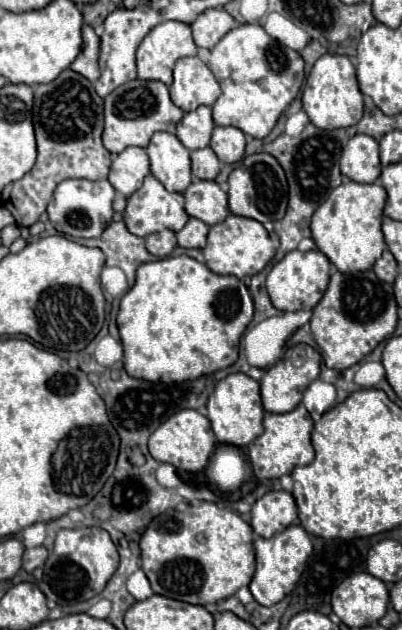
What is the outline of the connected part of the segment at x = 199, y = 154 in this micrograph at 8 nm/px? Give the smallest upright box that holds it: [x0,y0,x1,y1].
[191,148,221,180]

